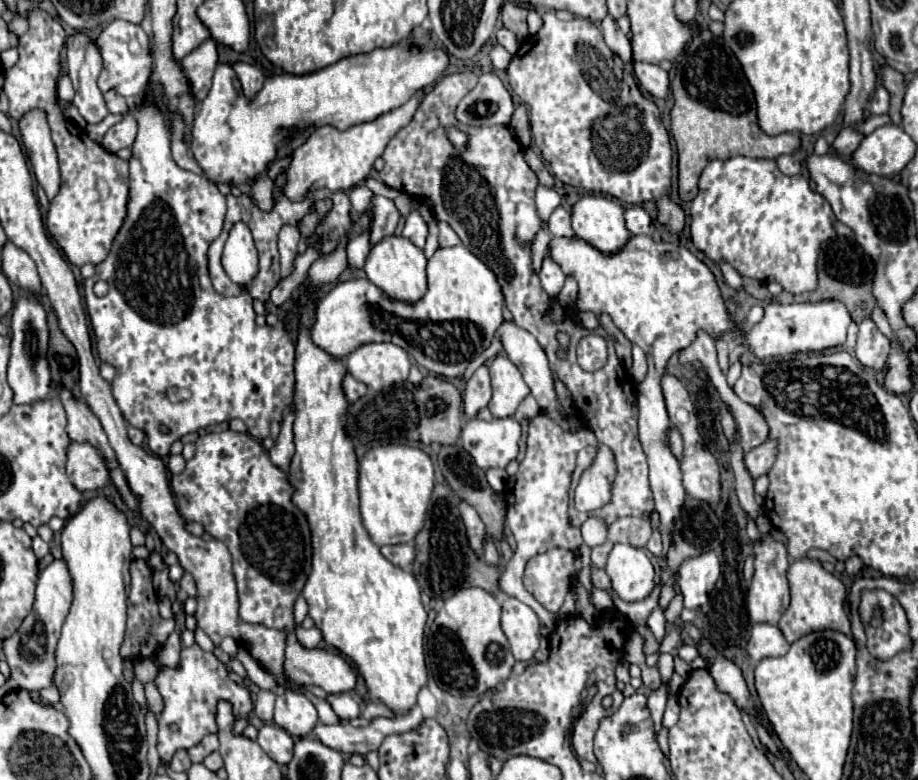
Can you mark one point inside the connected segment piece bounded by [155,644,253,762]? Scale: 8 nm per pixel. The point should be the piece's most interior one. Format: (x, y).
(191, 691)

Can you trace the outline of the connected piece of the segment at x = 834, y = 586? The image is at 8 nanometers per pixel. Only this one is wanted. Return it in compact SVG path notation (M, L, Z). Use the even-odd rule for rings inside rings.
M801 558L793 560L787 570L787 580L791 586L791 606L779 620L779 628L785 634L789 642L799 640L799 636L805 636L807 632L815 632L819 628L839 628L841 632L851 634L851 622L847 614L847 588L845 584L827 572L819 560Z

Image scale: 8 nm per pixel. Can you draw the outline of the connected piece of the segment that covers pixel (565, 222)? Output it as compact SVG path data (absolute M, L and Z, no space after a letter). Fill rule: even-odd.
M557 208L551 218L549 218L549 230L553 236L573 236L573 228L571 228L571 218L569 212L565 208Z

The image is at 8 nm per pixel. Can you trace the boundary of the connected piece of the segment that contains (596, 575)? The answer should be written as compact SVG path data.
M593 568L591 578L593 578L593 586L595 586L595 588L601 588L601 590L607 590L609 594L613 594L613 590L611 590L611 582L609 582L609 576L605 574L605 570L595 572L595 568Z

